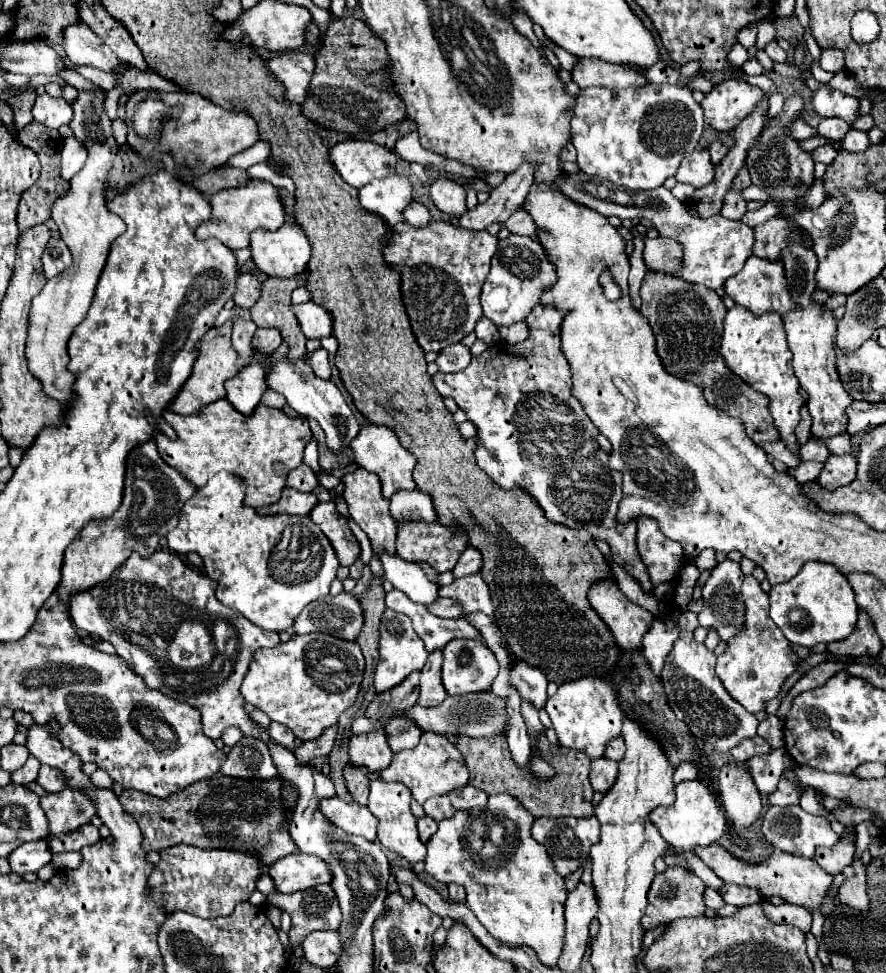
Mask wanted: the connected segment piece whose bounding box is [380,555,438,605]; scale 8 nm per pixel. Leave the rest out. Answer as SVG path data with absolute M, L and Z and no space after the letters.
M382 555L384 565L384 579L388 579L396 589L404 591L414 603L428 605L438 599L436 585L424 575L424 571L416 563L408 563L400 557Z

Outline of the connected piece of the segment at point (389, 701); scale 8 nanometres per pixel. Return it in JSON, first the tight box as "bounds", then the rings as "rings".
{"bounds":[366,673,420,723],"rings":[[[412,673],[404,683],[400,683],[400,687],[378,693],[374,697],[374,701],[368,705],[366,717],[384,723],[390,717],[394,717],[394,713],[400,713],[400,711],[416,705],[418,695],[420,695],[418,679],[420,679],[420,673]]]}

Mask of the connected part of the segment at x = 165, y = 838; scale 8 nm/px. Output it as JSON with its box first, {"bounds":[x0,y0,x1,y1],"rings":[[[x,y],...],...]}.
{"bounds":[120,773,298,867],"rings":[[[216,773],[212,779],[206,779],[204,783],[196,783],[192,787],[186,787],[180,791],[180,795],[172,795],[172,799],[156,799],[152,795],[144,795],[140,791],[124,791],[120,797],[120,803],[128,815],[134,817],[138,823],[144,841],[144,851],[164,851],[168,847],[188,843],[200,849],[226,849],[226,851],[242,851],[252,853],[260,859],[262,867],[270,867],[276,859],[286,857],[290,853],[296,853],[298,847],[290,837],[288,821],[286,821],[286,809],[284,809],[284,797],[282,797],[282,779],[240,779],[240,777],[228,777],[222,773]]]}

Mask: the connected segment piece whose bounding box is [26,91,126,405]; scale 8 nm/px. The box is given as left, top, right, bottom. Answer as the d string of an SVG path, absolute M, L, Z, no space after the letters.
M80 91L78 99L72 105L74 119L70 121L70 127L74 129L76 139L80 139L88 147L88 159L82 171L76 173L74 179L70 181L70 189L52 205L52 219L58 225L62 241L68 245L72 253L72 267L60 273L56 279L46 281L44 289L32 301L30 323L28 323L26 359L30 373L42 381L46 395L58 399L62 405L72 397L72 383L74 383L74 375L66 369L68 339L72 337L74 327L80 325L82 319L86 317L112 241L126 231L124 221L118 215L106 211L104 207L106 203L104 183L112 167L116 141L110 129L112 121L106 117L102 103L104 103L102 95L90 95Z

